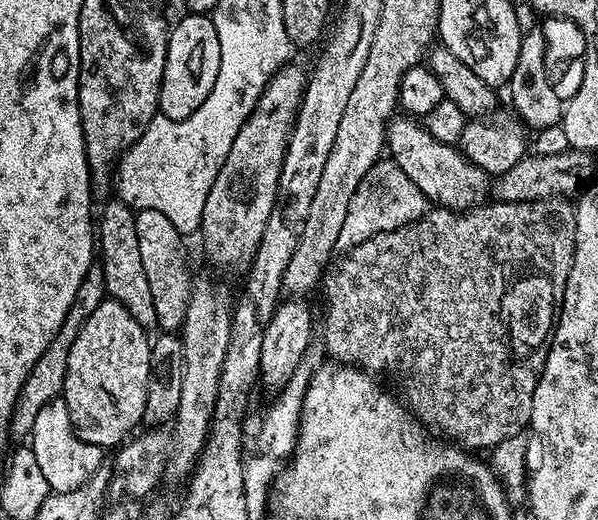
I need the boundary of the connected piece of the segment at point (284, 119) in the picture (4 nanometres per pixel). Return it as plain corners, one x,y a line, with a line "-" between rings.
296,63
285,64
270,78
254,110
246,118
242,130
238,130
234,146
230,146
230,154
226,154
226,162
222,162
218,178
214,178
214,186
210,186
210,194
206,194
206,206
202,206
199,235
204,236
205,254
220,268
247,269
252,263
252,257
256,255
258,242
262,242
262,230
266,230
270,222
270,214
276,201
276,187
280,184
282,162
288,149
288,136
292,133
292,125
296,123
300,100
304,97
304,88
308,84
306,68

